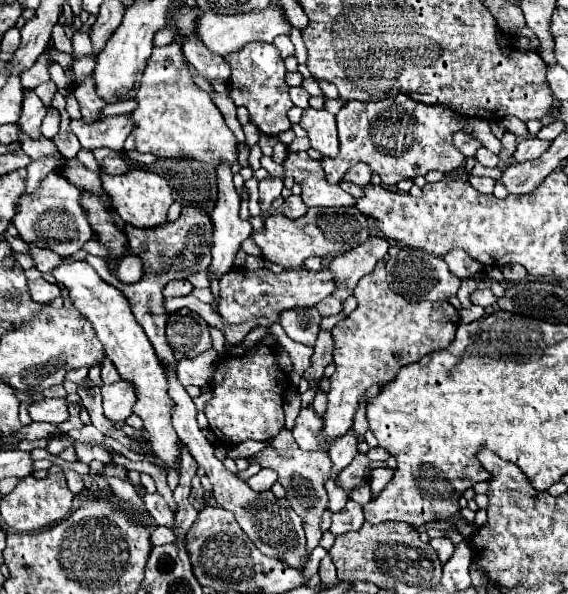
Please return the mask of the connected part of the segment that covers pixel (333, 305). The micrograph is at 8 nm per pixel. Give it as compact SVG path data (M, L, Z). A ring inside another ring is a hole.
M329 296L329 298L327 298L327 300L323 300L321 304L317 304L315 308L317 308L317 312L325 318L325 316L339 314L339 312L341 312L341 306L343 306L343 302L339 302L339 300L335 300L333 296Z

